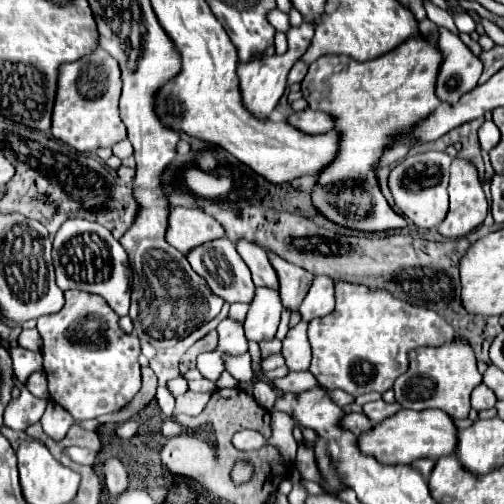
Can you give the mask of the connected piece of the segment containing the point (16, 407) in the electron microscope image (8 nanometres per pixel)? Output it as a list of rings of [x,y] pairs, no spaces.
[[[14,375],[14,383],[21,390],[18,399],[12,399],[4,411],[4,425],[14,429],[14,431],[26,431],[28,425],[38,423],[44,409],[46,409],[46,399],[38,399],[34,397],[28,389],[22,387],[18,379]]]

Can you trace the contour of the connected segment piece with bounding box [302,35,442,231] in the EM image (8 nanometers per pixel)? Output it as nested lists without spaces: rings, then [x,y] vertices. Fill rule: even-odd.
[[[422,35],[406,39],[402,45],[398,45],[390,53],[384,53],[382,57],[376,57],[374,61],[360,63],[360,61],[354,61],[352,57],[330,53],[330,55],[322,55],[310,65],[308,75],[302,81],[304,99],[308,101],[310,109],[330,113],[336,119],[336,127],[342,133],[340,153],[336,161],[332,161],[332,165],[318,175],[318,187],[312,191],[312,203],[322,215],[336,221],[338,225],[346,225],[350,229],[362,229],[362,231],[388,231],[388,229],[398,229],[406,225],[406,221],[392,211],[392,207],[386,203],[384,195],[380,193],[380,187],[376,181],[376,163],[382,157],[386,145],[396,135],[406,133],[410,127],[426,119],[440,105],[440,99],[436,95],[436,79],[438,79],[440,65],[442,65],[442,53],[438,49],[438,43]]]

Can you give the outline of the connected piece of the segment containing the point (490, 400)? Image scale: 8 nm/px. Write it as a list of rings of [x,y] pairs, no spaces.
[[[480,383],[474,391],[472,391],[472,407],[476,411],[480,409],[492,409],[496,405],[496,395],[492,389],[488,389],[484,383]]]

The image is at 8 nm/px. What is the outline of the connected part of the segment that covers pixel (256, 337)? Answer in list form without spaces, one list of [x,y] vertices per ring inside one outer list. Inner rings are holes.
[[[256,287],[254,299],[244,319],[246,337],[256,343],[262,339],[272,339],[280,323],[280,313],[282,313],[280,293],[270,287]]]

